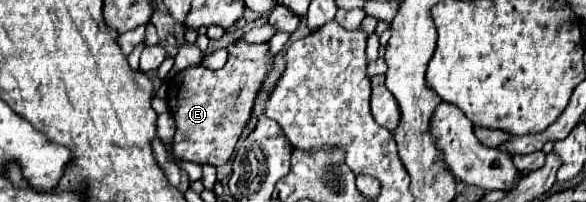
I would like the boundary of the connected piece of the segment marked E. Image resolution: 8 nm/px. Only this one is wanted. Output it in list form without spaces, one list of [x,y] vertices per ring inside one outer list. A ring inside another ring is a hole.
[[[235,41],[227,47],[229,57],[225,67],[211,71],[203,65],[193,65],[179,71],[167,93],[167,105],[175,117],[177,131],[171,141],[171,155],[177,161],[193,161],[199,165],[225,165],[251,117],[253,103],[261,91],[261,83],[273,69],[269,43]]]

